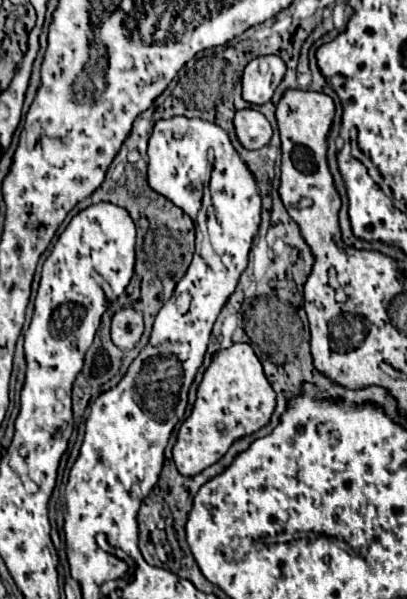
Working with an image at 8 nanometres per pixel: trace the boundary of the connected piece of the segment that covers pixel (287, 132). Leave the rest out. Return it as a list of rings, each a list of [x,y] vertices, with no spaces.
[[[287,91],[277,105],[277,123],[281,133],[281,185],[279,195],[287,213],[301,227],[301,235],[315,255],[313,271],[305,283],[305,311],[311,321],[311,293],[323,293],[323,245],[329,245],[335,229],[335,211],[341,205],[339,193],[327,165],[327,135],[335,117],[335,103],[325,93]]]

